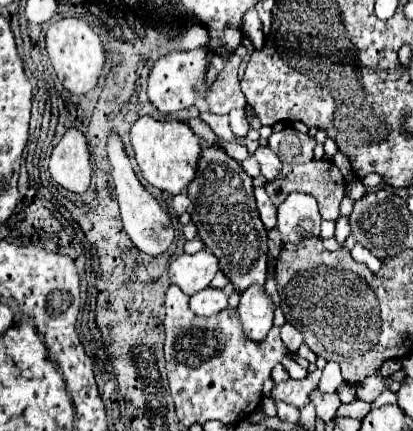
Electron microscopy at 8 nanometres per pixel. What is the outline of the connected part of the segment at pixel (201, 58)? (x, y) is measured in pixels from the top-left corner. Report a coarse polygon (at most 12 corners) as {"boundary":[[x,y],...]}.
{"boundary":[[206,48],[162,56],[148,98],[162,112],[206,92]]}

